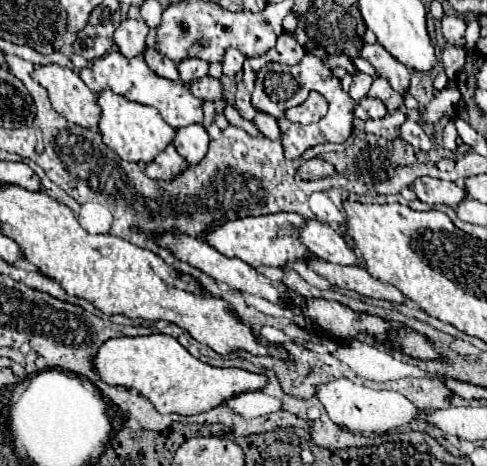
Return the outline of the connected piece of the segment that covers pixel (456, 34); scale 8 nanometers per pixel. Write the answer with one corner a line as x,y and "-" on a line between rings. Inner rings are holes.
445,16
443,20
443,34
451,44
457,46
465,46
465,22
457,16

